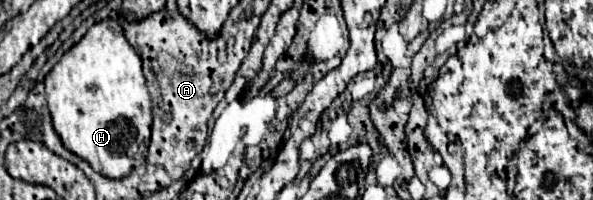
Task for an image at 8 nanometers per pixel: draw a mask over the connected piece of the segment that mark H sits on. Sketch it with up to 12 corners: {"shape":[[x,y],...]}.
{"shape":[[114,19],[46,75],[64,147],[124,179],[152,125],[140,57]]}

